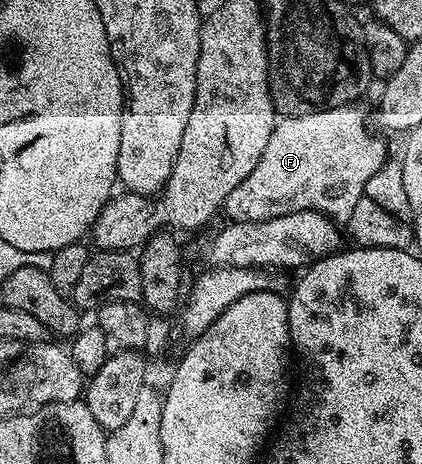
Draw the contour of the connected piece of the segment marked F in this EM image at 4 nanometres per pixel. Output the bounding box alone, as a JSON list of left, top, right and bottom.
[225,104,388,222]

